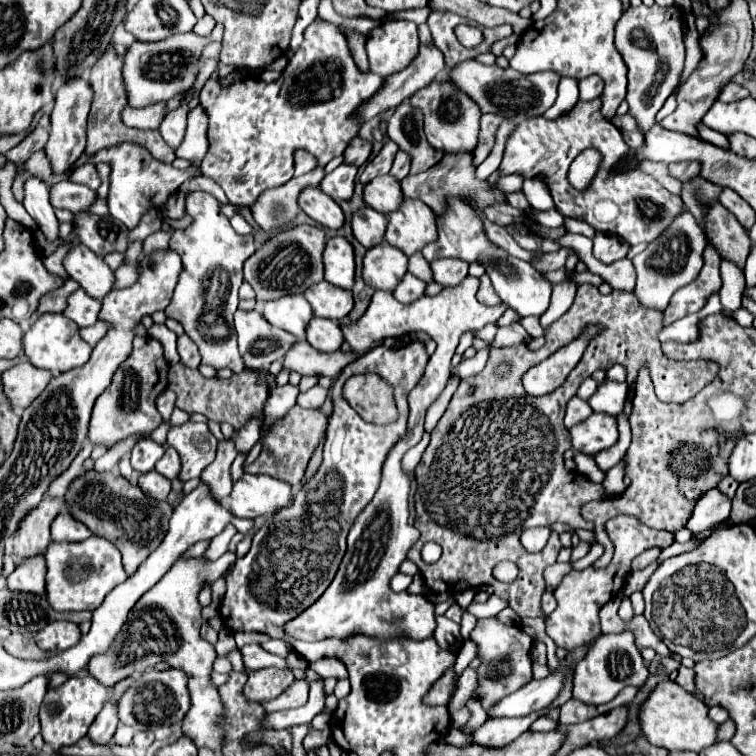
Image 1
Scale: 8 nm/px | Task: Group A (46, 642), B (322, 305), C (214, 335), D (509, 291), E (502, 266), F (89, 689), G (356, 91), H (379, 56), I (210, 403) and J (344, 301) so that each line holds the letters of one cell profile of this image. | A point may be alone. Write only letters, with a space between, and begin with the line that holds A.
A
B J
C
D E
F
G
H
I

